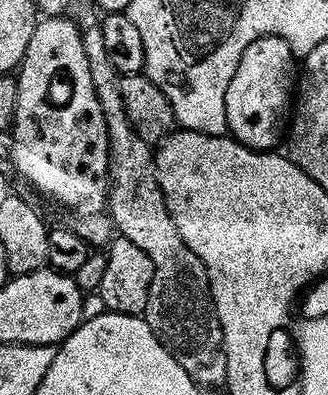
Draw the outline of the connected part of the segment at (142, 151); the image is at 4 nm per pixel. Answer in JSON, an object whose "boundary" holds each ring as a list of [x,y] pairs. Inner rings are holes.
{"boundary":[[[87,19],[81,23],[81,27],[93,85],[105,113],[111,146],[109,214],[116,232],[122,238],[133,241],[133,245],[137,245],[137,249],[141,249],[149,257],[149,261],[153,261],[153,285],[149,289],[149,305],[145,312],[147,324],[163,342],[168,353],[186,371],[194,372],[195,367],[207,367],[221,355],[223,331],[219,328],[215,302],[211,299],[211,282],[205,265],[199,260],[197,253],[193,253],[193,249],[185,245],[169,213],[155,168],[152,144],[141,139],[127,116],[120,87],[121,76],[113,61],[109,61],[109,53],[105,53],[102,26]]]}

